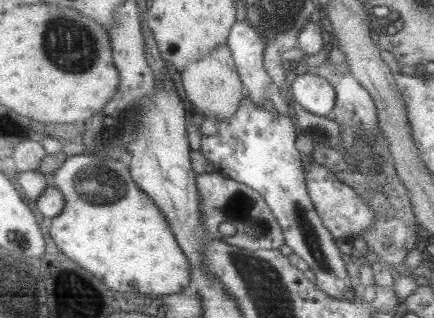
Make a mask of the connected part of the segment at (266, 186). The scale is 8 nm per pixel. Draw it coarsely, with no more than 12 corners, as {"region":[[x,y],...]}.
{"region":[[247,96],[201,149],[265,196],[315,282],[357,281],[309,190],[294,114]]}

